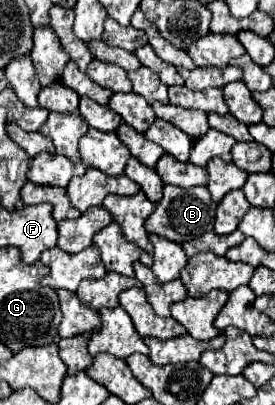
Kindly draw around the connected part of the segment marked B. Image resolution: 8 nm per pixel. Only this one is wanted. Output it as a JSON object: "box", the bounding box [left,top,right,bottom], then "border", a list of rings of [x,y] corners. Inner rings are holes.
{"box":[145,184,217,244],"border":[[[167,184],[163,188],[163,198],[153,210],[153,214],[145,220],[147,232],[155,232],[159,236],[165,236],[171,242],[183,244],[185,240],[193,240],[195,236],[203,236],[205,232],[213,230],[215,222],[215,208],[217,202],[211,200],[211,194],[207,186],[193,186],[193,188],[179,188]]]}

